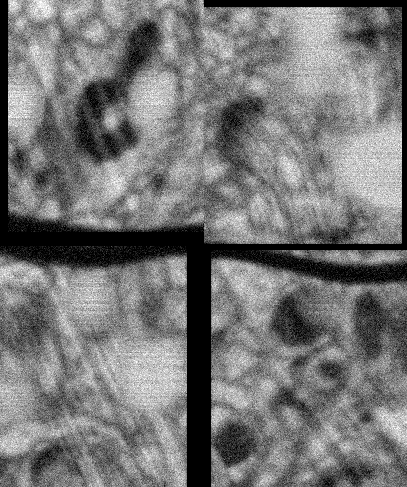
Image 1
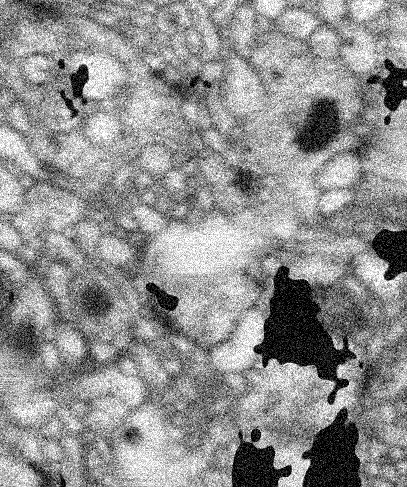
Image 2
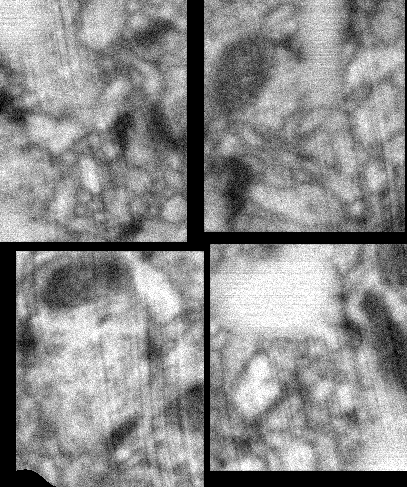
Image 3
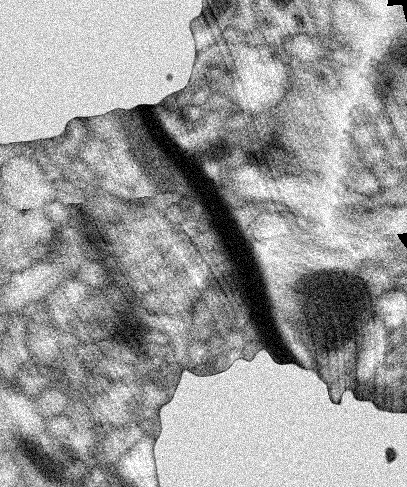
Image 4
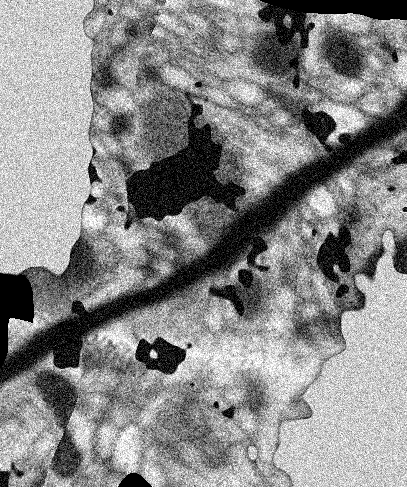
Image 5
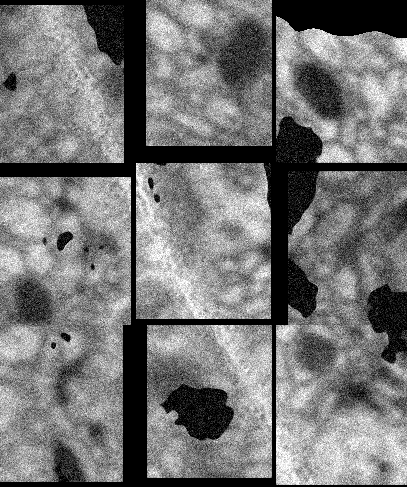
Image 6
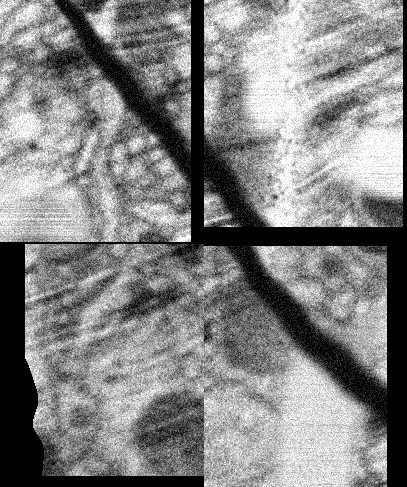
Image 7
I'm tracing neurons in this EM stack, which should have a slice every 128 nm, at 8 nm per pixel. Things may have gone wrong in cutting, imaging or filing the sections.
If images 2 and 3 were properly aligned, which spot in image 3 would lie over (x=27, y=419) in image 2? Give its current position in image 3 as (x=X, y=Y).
(x=361, y=353)

